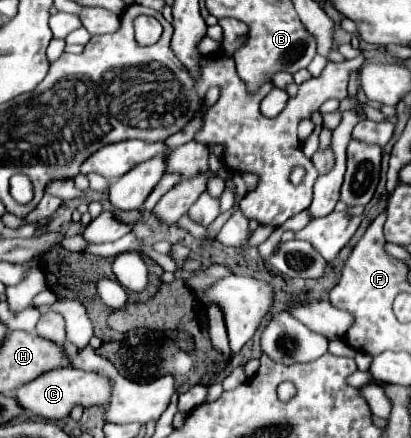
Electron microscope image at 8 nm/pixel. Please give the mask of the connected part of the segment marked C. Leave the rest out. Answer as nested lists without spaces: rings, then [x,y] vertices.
[[[72,366],[46,372],[40,378],[24,384],[24,388],[16,390],[16,398],[26,410],[40,414],[48,420],[60,420],[60,418],[70,416],[70,410],[74,406],[82,406],[82,408],[108,406],[110,394],[112,394],[112,380],[108,376],[100,372],[84,372]]]

